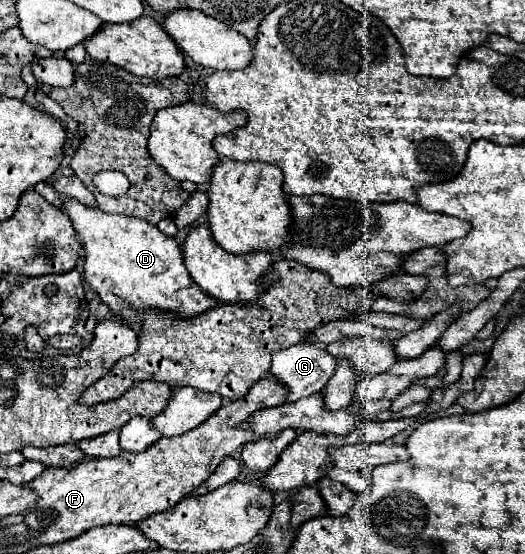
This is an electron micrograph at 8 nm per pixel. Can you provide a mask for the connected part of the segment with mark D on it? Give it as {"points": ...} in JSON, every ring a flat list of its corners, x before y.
{"points":[[65,200,63,210,69,214,73,228,85,252,85,280,99,298,113,310,163,308,183,318,205,312,219,302,199,290,183,266,179,244,165,236,157,226,141,218,107,214,99,208,85,208,77,200]]}

